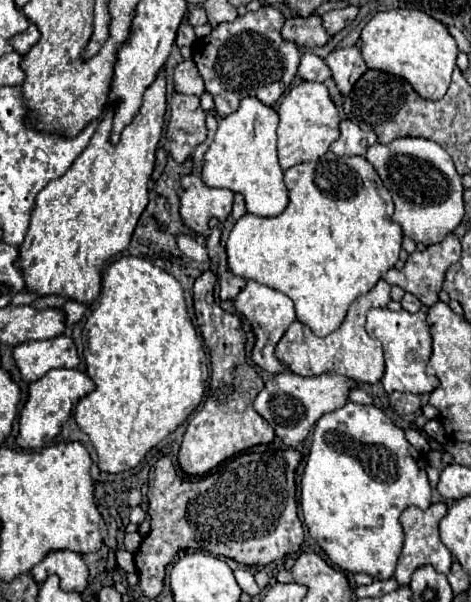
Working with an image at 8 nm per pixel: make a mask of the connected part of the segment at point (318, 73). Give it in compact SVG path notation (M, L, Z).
M305 52L301 58L301 64L299 64L299 74L303 80L325 82L331 76L331 70L325 64L325 60L319 58L315 52Z

